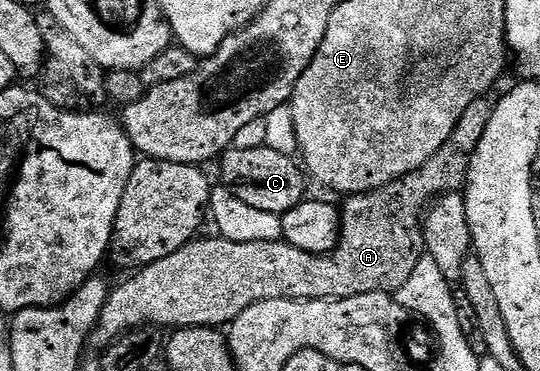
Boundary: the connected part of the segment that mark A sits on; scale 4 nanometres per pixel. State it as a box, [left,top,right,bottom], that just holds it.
[89,98,492,350]

